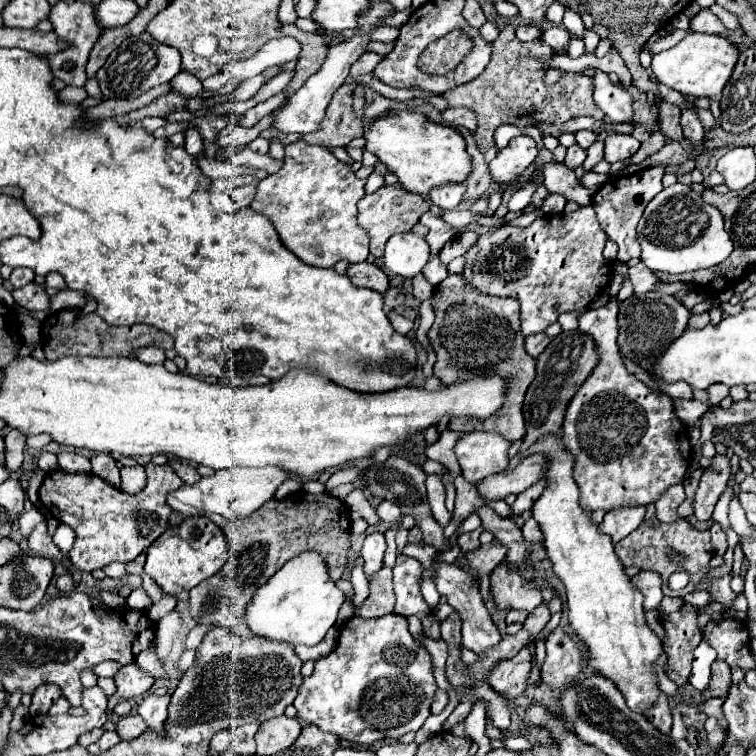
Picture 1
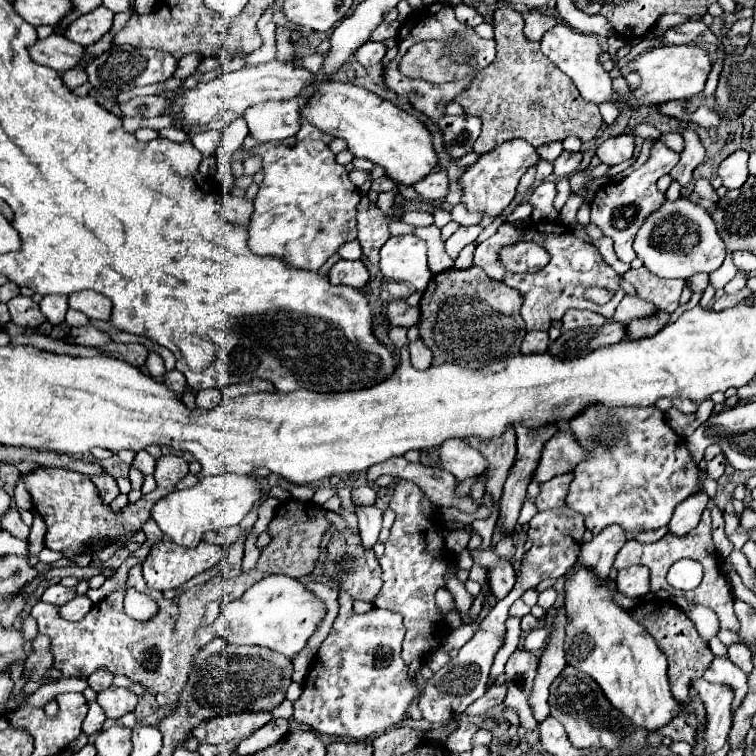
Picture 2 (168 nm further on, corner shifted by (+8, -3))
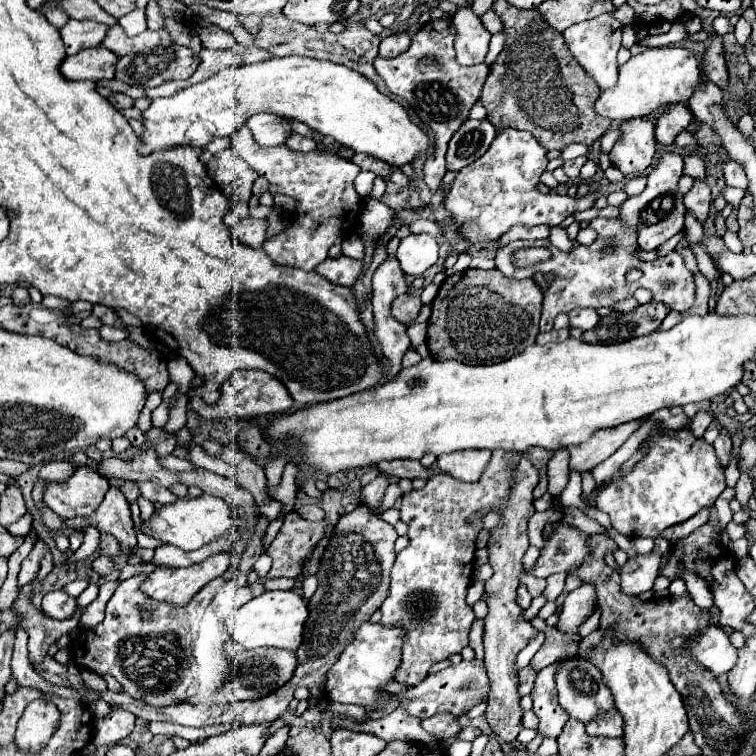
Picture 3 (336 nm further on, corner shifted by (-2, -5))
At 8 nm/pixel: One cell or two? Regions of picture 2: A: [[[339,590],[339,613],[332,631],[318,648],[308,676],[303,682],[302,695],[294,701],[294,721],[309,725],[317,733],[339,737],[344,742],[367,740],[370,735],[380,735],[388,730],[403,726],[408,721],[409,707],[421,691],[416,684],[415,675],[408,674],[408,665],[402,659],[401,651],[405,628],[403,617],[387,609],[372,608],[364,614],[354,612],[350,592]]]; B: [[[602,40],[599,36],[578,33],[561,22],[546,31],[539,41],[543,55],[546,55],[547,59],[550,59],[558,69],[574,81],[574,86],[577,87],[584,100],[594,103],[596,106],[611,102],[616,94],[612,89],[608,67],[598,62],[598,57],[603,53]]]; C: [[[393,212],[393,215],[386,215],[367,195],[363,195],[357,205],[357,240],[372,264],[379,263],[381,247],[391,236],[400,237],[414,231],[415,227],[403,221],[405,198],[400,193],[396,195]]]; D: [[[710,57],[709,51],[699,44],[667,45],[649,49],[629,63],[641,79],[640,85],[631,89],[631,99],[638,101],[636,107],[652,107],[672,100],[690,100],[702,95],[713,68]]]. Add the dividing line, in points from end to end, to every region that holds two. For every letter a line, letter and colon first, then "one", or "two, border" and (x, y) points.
A: one
B: one
C: two, border (402, 220), (394, 220), (387, 227), (390, 236)
D: one

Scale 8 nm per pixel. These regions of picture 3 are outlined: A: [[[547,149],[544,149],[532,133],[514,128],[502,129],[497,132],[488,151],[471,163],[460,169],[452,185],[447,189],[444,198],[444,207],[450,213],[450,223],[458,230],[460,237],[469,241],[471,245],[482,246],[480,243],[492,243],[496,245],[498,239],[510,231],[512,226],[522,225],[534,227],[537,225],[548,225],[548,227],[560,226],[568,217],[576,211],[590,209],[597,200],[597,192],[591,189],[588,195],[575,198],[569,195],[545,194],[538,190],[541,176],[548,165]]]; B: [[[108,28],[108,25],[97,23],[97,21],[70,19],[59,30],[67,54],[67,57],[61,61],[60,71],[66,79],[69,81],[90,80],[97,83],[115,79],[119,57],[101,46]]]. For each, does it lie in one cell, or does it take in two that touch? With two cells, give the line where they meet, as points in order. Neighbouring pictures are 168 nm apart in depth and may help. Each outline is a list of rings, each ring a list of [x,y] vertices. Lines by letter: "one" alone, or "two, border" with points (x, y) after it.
A: one
B: two, border (100, 46), (83, 48), (67, 56)

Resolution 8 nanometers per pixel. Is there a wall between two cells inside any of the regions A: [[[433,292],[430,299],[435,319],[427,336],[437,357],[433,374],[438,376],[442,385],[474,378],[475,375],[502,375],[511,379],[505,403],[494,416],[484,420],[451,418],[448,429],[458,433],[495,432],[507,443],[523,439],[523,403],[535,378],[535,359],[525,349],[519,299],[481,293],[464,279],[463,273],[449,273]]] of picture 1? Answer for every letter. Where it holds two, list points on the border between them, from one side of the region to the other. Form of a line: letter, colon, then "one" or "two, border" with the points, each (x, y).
A: one

